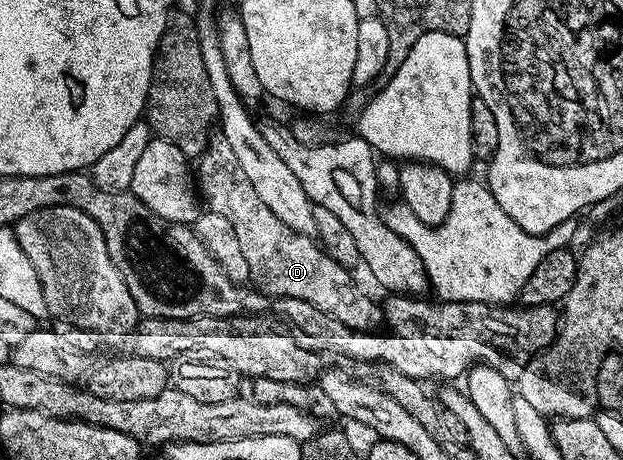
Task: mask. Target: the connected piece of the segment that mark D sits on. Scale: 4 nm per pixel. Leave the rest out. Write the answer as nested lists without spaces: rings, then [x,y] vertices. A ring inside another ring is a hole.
[[[220,135],[209,136],[198,164],[200,166],[195,166],[194,177],[198,182],[199,196],[211,212],[222,215],[234,227],[238,247],[242,249],[242,259],[246,259],[249,274],[257,277],[255,288],[272,299],[306,299],[310,307],[326,311],[330,319],[338,319],[338,323],[346,323],[346,327],[351,329],[376,331],[381,328],[383,310],[352,286],[352,277],[348,274],[351,272],[332,260],[315,240],[286,227],[255,197],[226,139]]]

